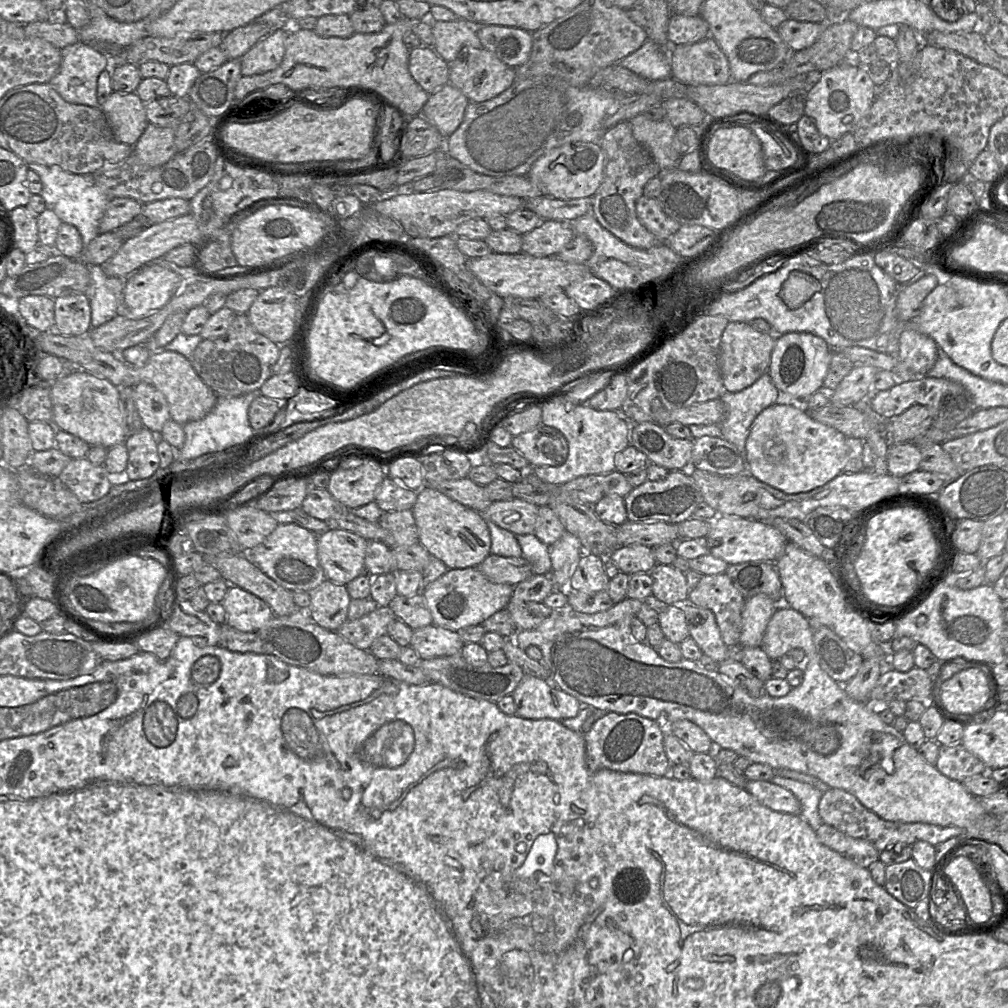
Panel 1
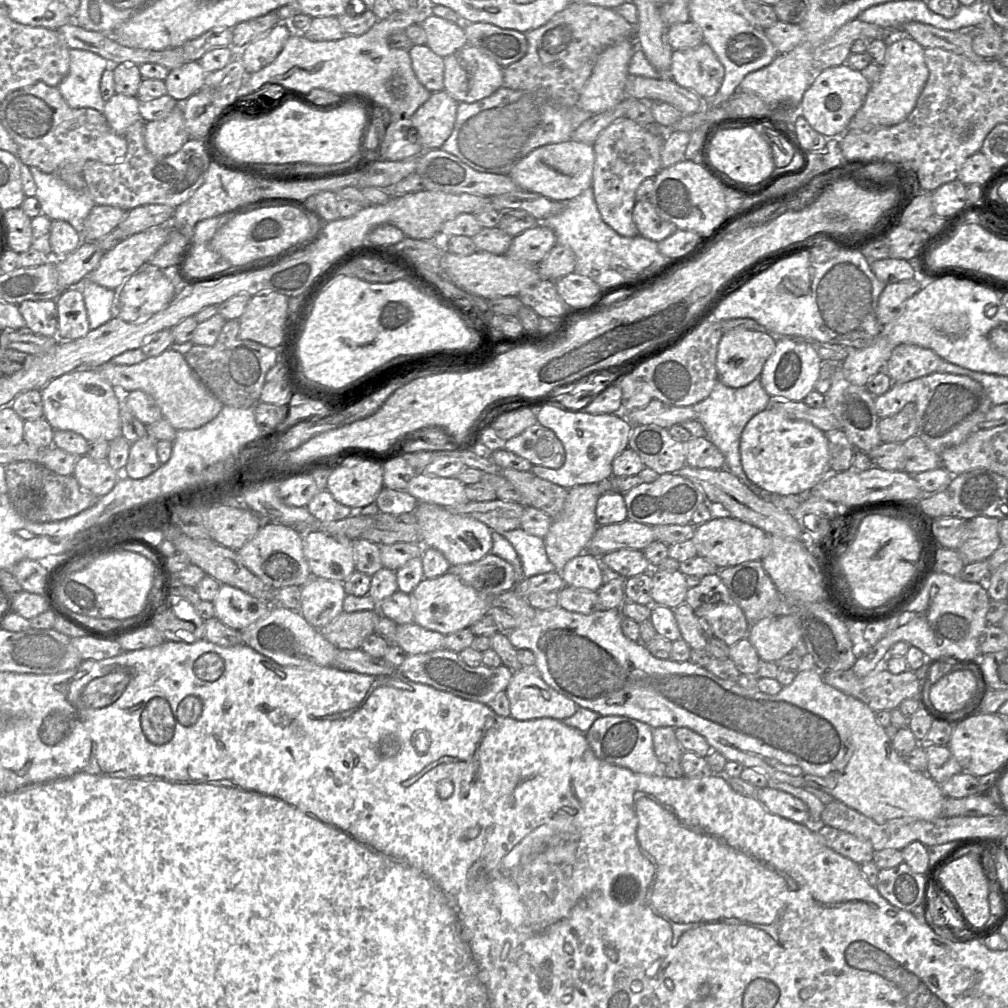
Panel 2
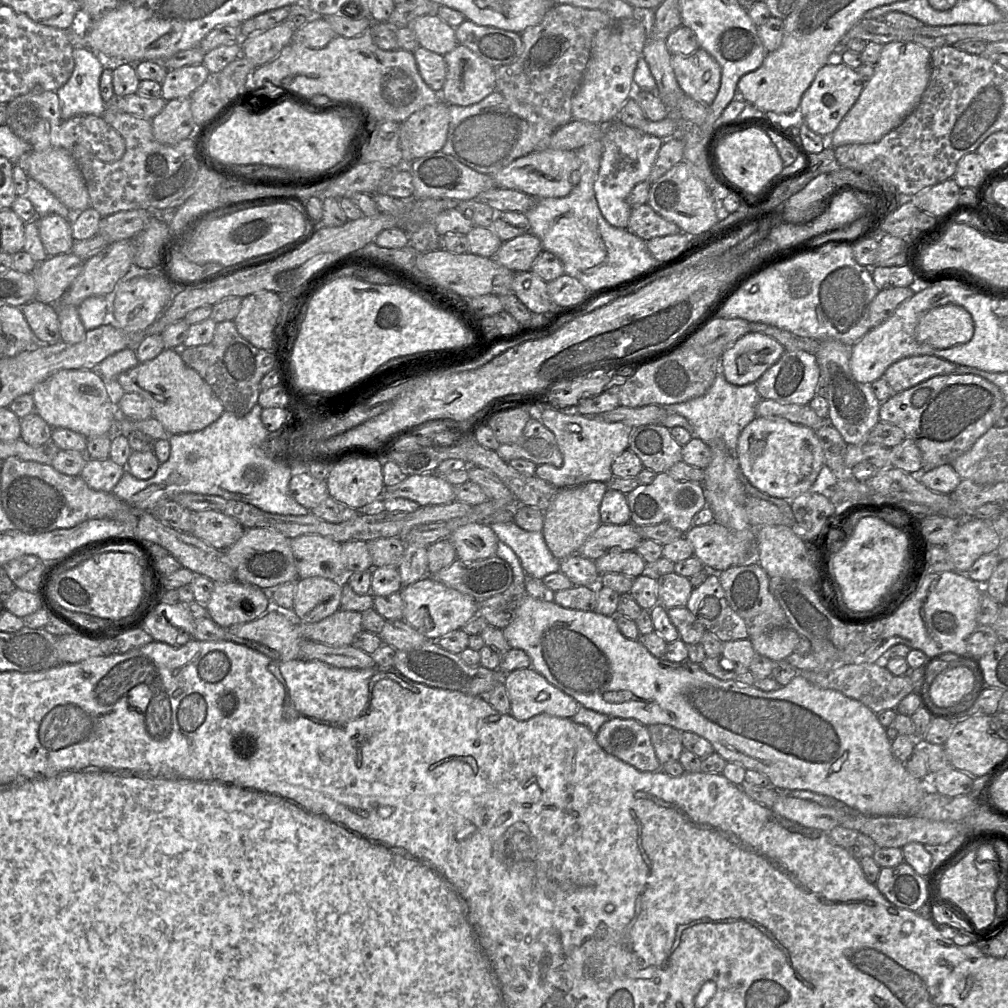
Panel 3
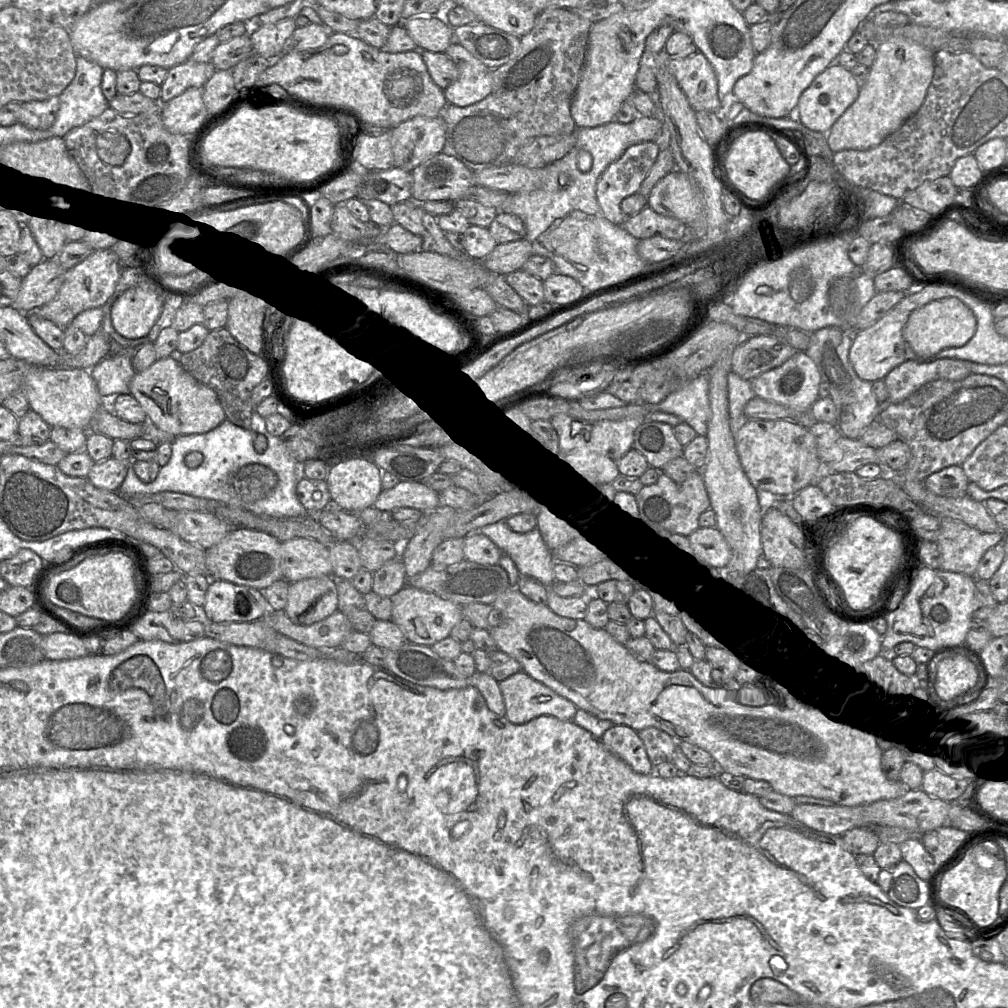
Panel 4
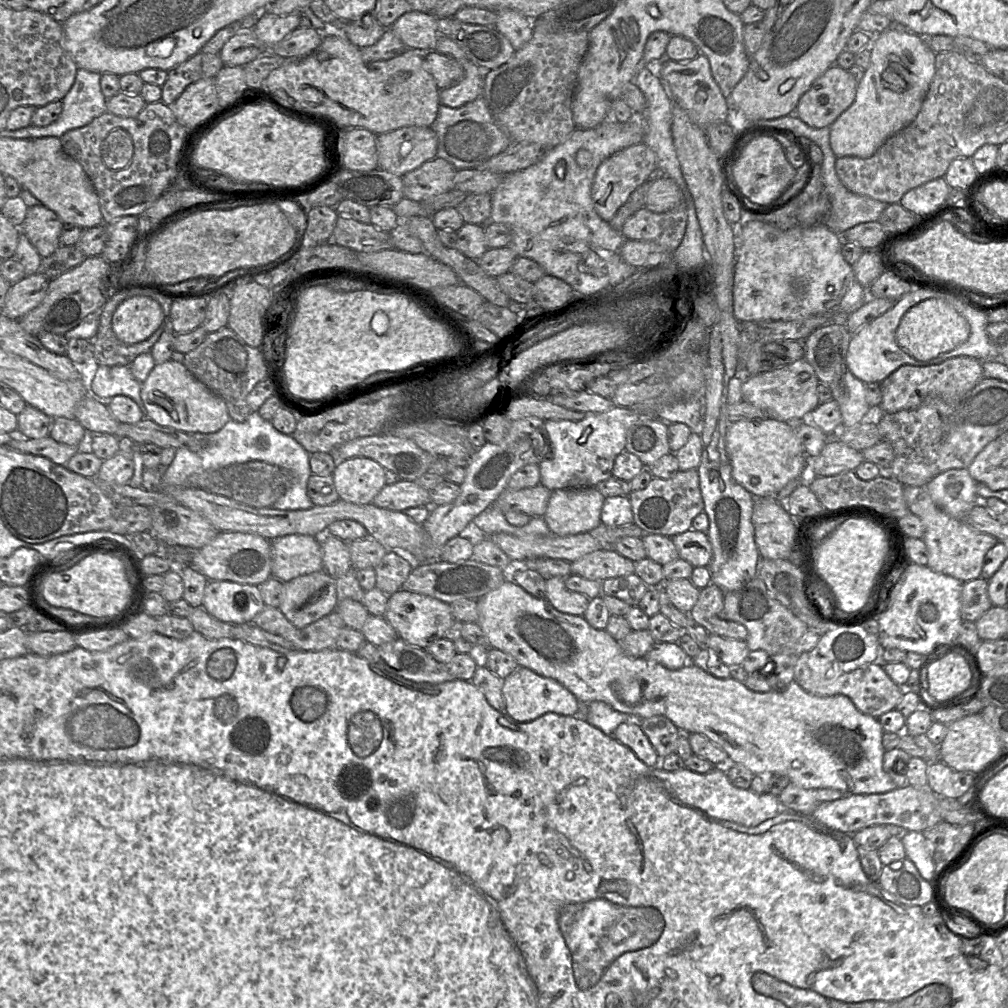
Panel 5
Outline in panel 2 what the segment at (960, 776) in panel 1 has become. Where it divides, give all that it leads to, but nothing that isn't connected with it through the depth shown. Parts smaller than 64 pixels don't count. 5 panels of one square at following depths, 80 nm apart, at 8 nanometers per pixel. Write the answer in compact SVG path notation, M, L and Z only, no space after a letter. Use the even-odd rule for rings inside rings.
M922 743L922 746L927 754L926 773L938 784L964 771L948 746L929 743Z

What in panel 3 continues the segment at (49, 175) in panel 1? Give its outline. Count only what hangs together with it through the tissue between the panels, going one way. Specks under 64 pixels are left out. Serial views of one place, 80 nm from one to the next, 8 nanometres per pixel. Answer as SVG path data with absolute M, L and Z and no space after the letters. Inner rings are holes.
M28 177L28 188L23 196L30 200L37 217L57 214L68 221L73 220L75 212L69 210L57 197L33 178Z

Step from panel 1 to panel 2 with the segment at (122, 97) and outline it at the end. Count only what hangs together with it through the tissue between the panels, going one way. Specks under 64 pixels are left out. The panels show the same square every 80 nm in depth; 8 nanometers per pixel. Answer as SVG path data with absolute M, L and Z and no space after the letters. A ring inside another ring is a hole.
M115 93L104 105L103 115L112 130L124 136L127 129L141 119L137 96Z

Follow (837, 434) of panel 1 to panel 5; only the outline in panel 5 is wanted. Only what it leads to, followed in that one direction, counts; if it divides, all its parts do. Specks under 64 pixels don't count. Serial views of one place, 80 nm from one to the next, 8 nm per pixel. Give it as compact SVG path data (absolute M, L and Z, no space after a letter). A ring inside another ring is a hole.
M774 417L731 423L726 433L726 451L734 480L754 498L775 498L791 480L800 477L806 454L796 425Z

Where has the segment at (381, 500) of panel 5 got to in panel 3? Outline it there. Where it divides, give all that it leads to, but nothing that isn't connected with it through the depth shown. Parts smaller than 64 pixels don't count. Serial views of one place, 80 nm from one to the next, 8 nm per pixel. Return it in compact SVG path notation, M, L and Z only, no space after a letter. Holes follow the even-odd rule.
M436 473L407 476L400 483L385 487L382 499L405 498L420 506L455 501L454 486Z

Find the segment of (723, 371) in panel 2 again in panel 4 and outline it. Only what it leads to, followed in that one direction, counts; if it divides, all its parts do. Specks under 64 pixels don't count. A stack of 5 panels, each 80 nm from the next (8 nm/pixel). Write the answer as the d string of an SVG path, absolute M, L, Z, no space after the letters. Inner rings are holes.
M752 336L734 349L731 370L743 379L752 380L782 365L796 352L795 348L776 338Z

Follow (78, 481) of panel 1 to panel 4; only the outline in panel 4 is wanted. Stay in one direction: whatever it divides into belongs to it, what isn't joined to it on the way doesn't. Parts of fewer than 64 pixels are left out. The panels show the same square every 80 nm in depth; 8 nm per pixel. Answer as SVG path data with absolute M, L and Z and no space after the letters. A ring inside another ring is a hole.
M114 457L96 462L91 467L87 479L97 488L108 491L118 491L124 481L129 461L120 461Z

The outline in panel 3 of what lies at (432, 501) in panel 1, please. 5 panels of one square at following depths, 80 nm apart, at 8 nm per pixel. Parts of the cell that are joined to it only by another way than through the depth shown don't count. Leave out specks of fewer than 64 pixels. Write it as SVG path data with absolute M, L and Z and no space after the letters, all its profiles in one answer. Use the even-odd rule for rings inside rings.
M468 523L456 529L449 538L455 547L457 559L482 560L496 555L498 537L490 525Z

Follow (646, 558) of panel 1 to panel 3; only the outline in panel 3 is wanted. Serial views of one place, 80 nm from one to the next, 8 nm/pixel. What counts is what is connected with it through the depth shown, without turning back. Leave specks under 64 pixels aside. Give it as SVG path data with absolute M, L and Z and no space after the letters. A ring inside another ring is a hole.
M635 550L612 552L595 560L600 575L620 573L631 578L637 578L647 572L648 564Z

